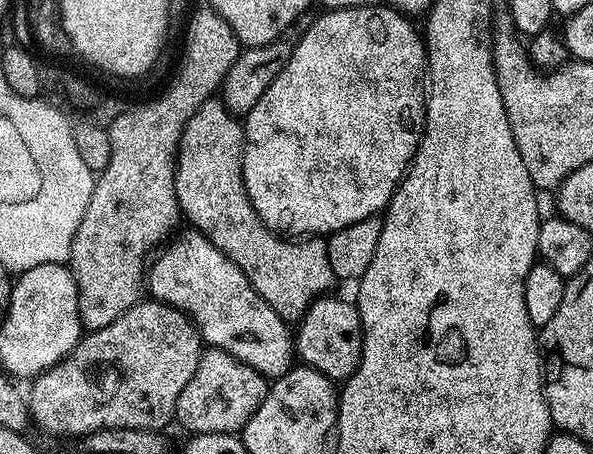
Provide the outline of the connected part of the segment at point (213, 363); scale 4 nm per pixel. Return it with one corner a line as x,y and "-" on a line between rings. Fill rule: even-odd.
204,347
197,362
197,371
193,378
189,378
185,390
181,390
181,398
177,398
175,420
187,434
242,433
257,406
261,406
268,387
268,377
262,376
253,366
233,358
233,354
220,348

